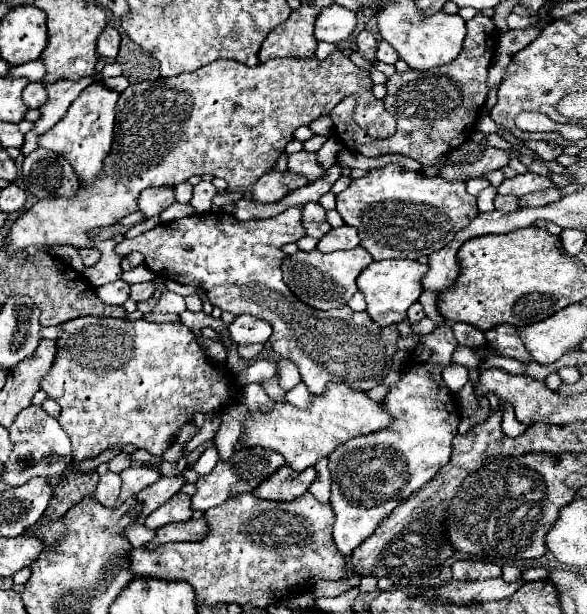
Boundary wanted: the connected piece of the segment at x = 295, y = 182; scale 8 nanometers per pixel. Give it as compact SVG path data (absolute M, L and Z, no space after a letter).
M289 170L286 171L285 178L283 180L283 183L287 188L290 188L290 190L297 190L297 188L301 188L301 186L307 186L311 180L305 180L305 176L300 176L298 174L295 174Z

